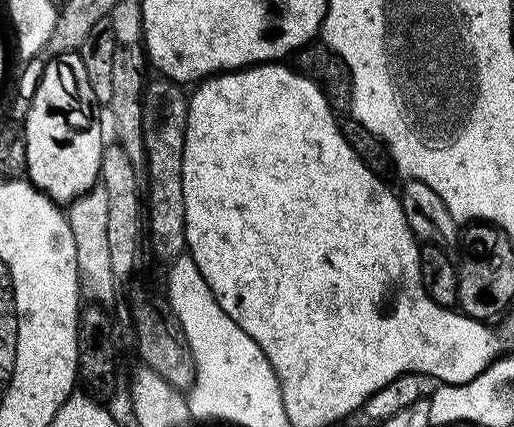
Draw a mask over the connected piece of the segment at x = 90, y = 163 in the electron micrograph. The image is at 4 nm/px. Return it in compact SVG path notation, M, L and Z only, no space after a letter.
M78 51L61 53L48 59L36 93L26 108L27 121L21 127L27 159L26 179L56 204L66 206L100 183L99 171L105 147L103 124L95 113L97 105L93 98L93 86L89 86L89 74L85 71L85 62Z

